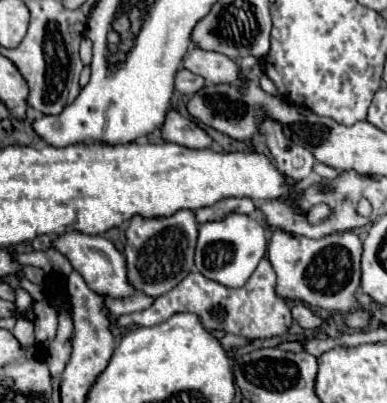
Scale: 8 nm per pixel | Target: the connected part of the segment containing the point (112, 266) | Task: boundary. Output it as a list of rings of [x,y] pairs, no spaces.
[[[67,233],[53,241],[53,247],[59,249],[73,265],[73,269],[85,279],[89,289],[103,297],[111,299],[125,299],[135,295],[135,287],[127,279],[127,261],[125,255],[117,251],[117,247],[101,237],[101,235],[85,235],[85,233]]]

